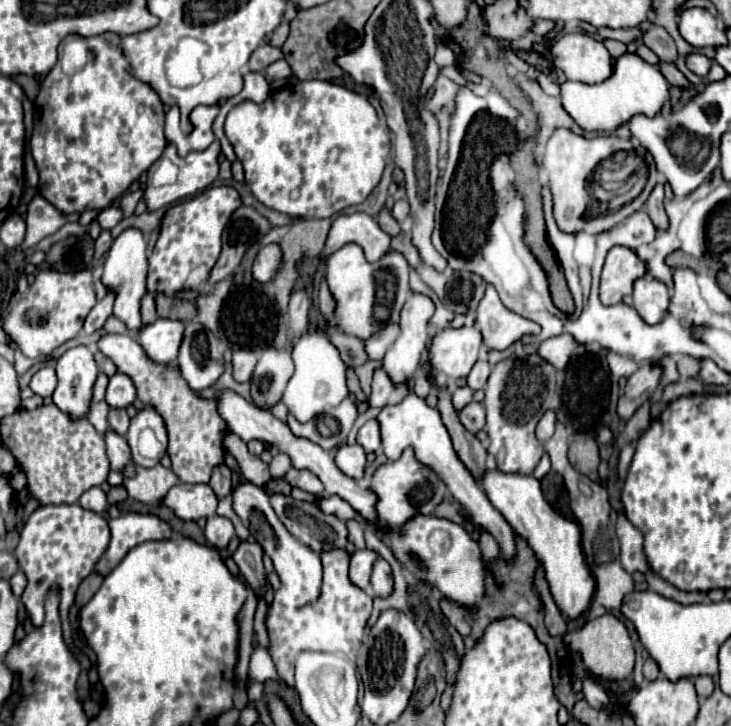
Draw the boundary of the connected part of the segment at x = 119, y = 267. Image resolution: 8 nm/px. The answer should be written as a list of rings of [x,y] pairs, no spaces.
[[[137,227],[125,229],[111,245],[105,263],[103,263],[103,277],[101,283],[107,291],[115,291],[115,305],[113,315],[121,319],[129,331],[139,331],[141,327],[141,299],[145,295],[147,285],[147,253],[145,253],[145,235]]]

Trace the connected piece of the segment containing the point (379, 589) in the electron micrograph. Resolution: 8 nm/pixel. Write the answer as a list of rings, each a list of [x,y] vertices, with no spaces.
[[[377,559],[373,573],[371,573],[371,589],[375,595],[389,595],[393,589],[393,577],[391,577],[391,567],[385,559]]]

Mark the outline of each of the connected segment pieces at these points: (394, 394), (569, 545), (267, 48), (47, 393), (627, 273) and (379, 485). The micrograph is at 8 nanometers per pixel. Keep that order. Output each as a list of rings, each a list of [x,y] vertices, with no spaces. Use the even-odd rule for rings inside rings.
[[[379,367],[375,369],[373,375],[373,393],[369,395],[369,407],[387,407],[387,405],[395,405],[405,397],[407,389],[399,389],[395,387],[387,373]]]
[[[497,469],[487,471],[483,475],[481,483],[483,491],[487,493],[493,507],[507,519],[507,523],[513,527],[513,531],[527,541],[527,545],[533,549],[539,565],[543,567],[545,581],[549,583],[549,591],[563,615],[565,621],[577,619],[585,609],[591,605],[591,595],[595,595],[595,579],[591,579],[591,573],[587,571],[583,549],[579,543],[579,525],[575,519],[561,515],[557,509],[553,509],[543,493],[541,485],[535,477],[525,475],[505,475]]]
[[[261,43],[251,55],[251,69],[253,71],[261,71],[261,69],[265,69],[267,65],[271,65],[277,59],[283,59],[283,49],[281,47],[273,47],[269,43]],[[259,61],[261,61],[261,67],[259,67]]]
[[[41,367],[33,377],[29,387],[33,389],[33,393],[41,395],[41,397],[51,397],[55,387],[57,387],[57,377],[55,377],[55,369],[53,367]]]
[[[613,247],[605,259],[601,273],[601,301],[605,305],[621,303],[631,295],[633,283],[645,275],[645,263],[627,247]]]
[[[409,449],[403,451],[403,455],[397,461],[387,461],[377,469],[373,475],[371,489],[377,493],[377,513],[381,521],[387,521],[393,527],[403,525],[417,513],[433,513],[437,505],[445,499],[447,495],[447,485],[439,479],[435,471],[431,471],[427,465],[419,463],[415,459],[415,453]]]

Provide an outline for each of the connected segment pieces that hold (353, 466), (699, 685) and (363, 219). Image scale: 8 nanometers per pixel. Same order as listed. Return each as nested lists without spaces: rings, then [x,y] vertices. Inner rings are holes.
[[[341,445],[335,451],[335,463],[337,467],[353,479],[363,479],[365,467],[367,467],[367,455],[361,445]]]
[[[695,677],[695,679],[693,679],[693,685],[695,685],[695,689],[697,689],[699,699],[707,699],[707,697],[713,693],[713,689],[715,689],[711,677]]]
[[[367,213],[339,215],[333,221],[327,243],[321,253],[321,261],[325,261],[329,255],[333,255],[339,247],[347,243],[357,243],[365,251],[365,259],[369,263],[379,261],[391,251],[391,237]]]

